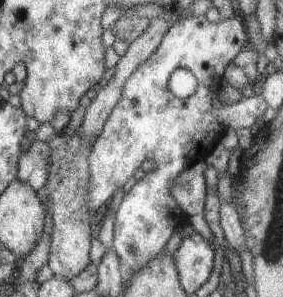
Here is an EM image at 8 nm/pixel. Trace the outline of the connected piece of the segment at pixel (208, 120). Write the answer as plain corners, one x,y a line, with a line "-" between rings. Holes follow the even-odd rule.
206,16
178,17
176,23
169,26
162,35
156,51
128,76
124,82
120,99
114,105
110,115
106,117
102,129
92,143
92,151
88,156
88,193
86,193
86,207
96,209
98,205
108,203
116,191
134,174
139,174
140,164
145,159
151,159
154,167
145,177
140,177
127,197
123,197
116,209
112,221
113,237
112,248
120,258
120,263
126,267
128,273
136,273
142,269
154,255
158,255
170,236
177,228
188,224
188,217
182,213
170,193
170,185
174,177
194,161
203,159
204,154
212,148
221,138
226,129
242,129
252,127
254,121
264,113
267,107
264,98
259,95
241,97
236,103
220,103
218,101
218,88
223,78
224,69
236,57
236,53
247,48
248,37
244,31
244,23
240,16
232,19
219,18
217,23
210,23
-
175,68
188,69
196,78
197,88
194,95
186,99
178,99
168,91
168,77

